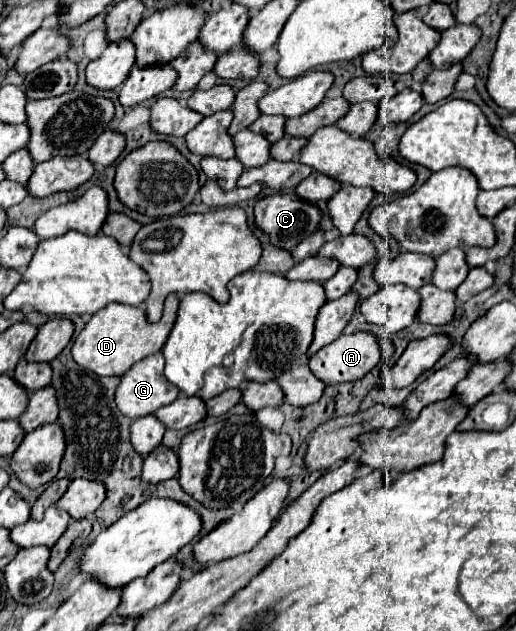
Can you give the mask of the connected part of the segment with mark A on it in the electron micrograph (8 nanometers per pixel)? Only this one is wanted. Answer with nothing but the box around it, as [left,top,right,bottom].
[310,331,380,385]

